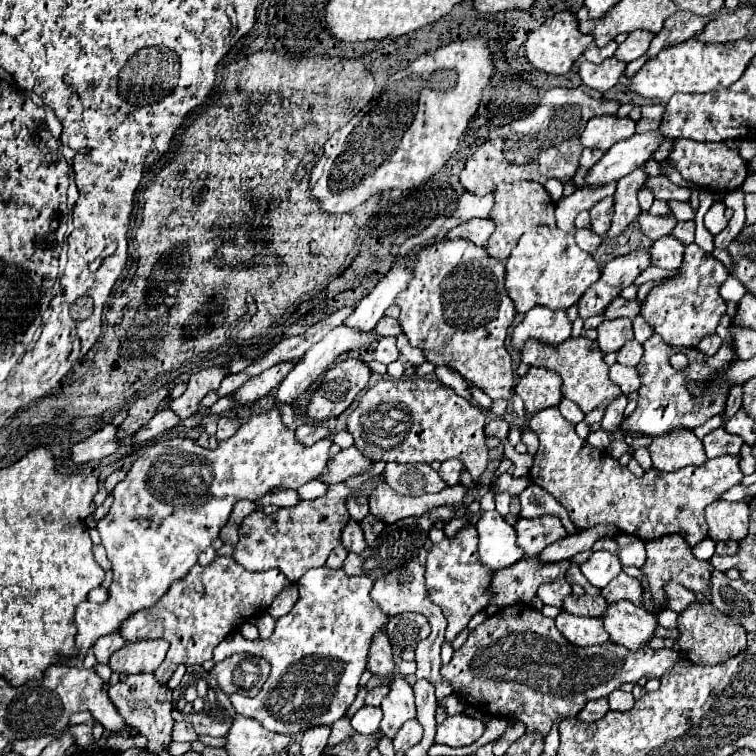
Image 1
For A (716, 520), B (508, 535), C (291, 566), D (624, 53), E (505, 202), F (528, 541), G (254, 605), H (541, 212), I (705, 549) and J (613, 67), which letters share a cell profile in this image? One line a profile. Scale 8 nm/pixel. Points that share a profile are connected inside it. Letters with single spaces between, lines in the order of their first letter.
A
B
C
D
E H
F
G
I
J

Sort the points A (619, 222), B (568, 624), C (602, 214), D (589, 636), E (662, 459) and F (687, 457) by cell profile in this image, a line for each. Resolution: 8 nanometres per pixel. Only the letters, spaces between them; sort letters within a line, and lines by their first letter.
A
B D
C
E F

